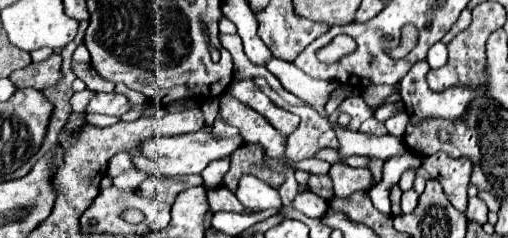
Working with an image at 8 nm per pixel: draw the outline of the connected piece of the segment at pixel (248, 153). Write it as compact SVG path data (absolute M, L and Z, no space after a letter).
M249 144L243 148L239 148L235 152L235 156L231 156L230 168L227 174L225 174L225 180L223 184L231 190L235 190L235 184L239 182L241 174L247 174L251 172L253 176L261 176L261 180L267 180L267 184L271 186L279 186L283 182L283 176L281 174L273 174L269 172L267 164L265 164L265 152L263 148L259 148L259 144Z

